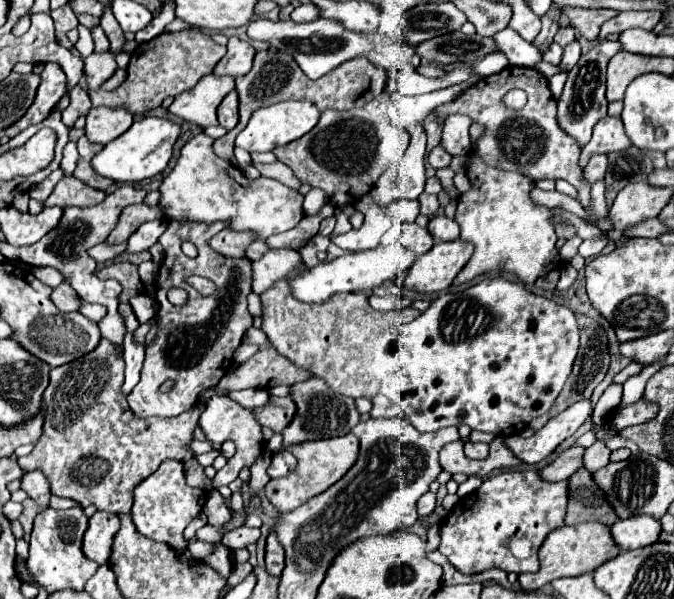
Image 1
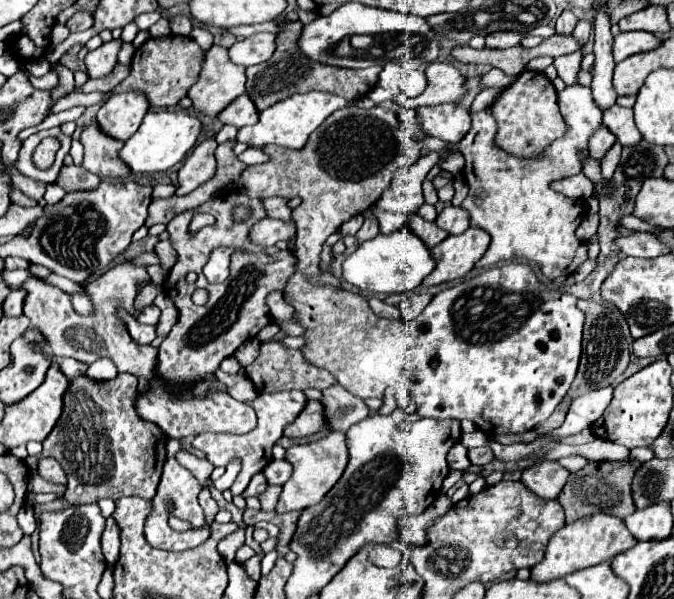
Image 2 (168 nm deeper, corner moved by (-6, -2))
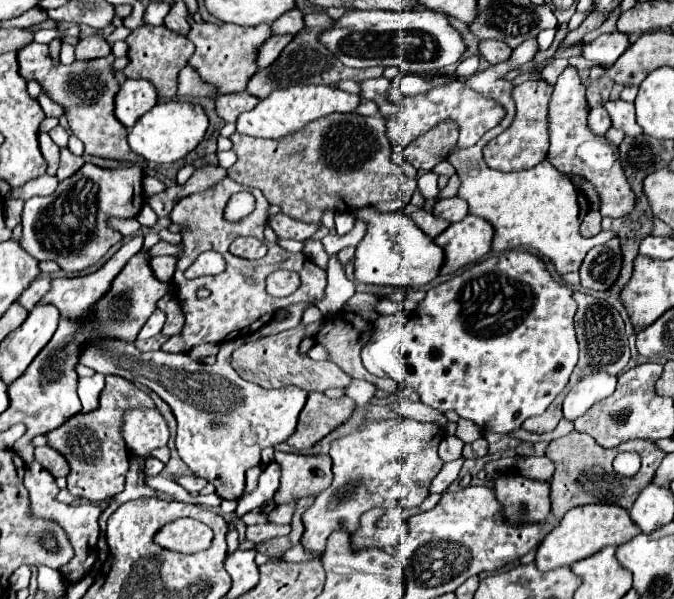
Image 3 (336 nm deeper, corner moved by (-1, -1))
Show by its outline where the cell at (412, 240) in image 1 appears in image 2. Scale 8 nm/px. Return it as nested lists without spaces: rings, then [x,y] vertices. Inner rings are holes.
[[[412,215],[408,219],[408,229],[418,237],[422,239],[422,243],[426,247],[436,247],[440,241],[444,241],[448,237],[446,231],[440,231],[440,227],[436,227],[436,223],[428,223],[424,221],[420,215]]]

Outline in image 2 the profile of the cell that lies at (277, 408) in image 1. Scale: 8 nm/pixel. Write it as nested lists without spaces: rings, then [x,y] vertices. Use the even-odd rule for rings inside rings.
[[[308,401],[300,415],[284,427],[286,437],[306,437],[324,429],[324,415],[318,401]]]

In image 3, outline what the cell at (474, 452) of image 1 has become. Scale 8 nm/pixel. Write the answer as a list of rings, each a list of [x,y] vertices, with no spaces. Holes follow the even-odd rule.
[[[479,438],[479,440],[463,446],[465,458],[483,458],[485,454],[487,454],[487,440],[485,438]]]

